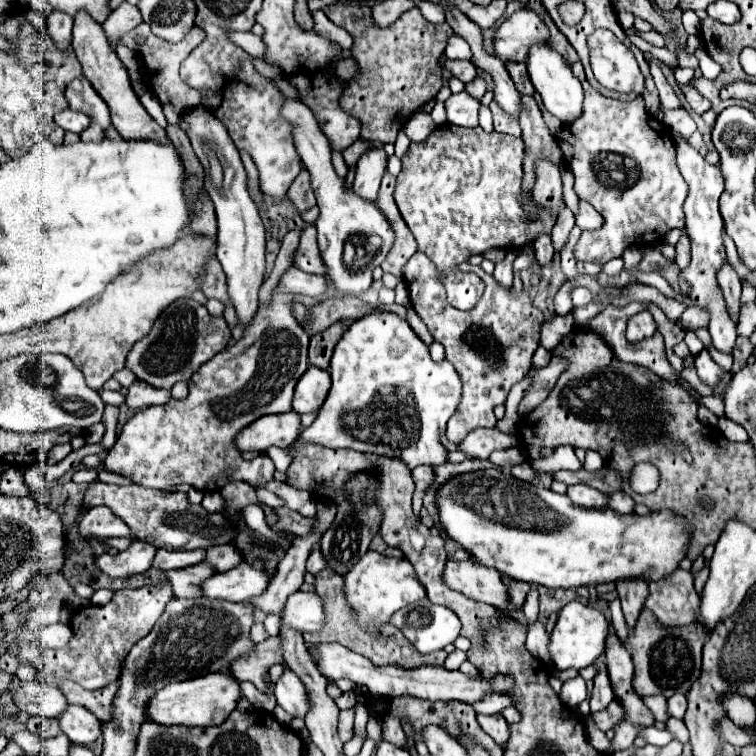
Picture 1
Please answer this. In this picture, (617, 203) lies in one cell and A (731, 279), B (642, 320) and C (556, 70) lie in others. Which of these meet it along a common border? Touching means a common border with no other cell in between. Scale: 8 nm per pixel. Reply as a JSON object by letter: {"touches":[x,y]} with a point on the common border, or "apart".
{"A":"apart","B":"apart","C":{"touches":[582,93]}}

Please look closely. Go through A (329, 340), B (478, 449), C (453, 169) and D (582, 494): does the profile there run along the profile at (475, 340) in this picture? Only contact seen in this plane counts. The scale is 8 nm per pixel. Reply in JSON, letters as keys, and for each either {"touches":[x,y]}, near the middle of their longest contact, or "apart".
{"A":"apart","B":{"touches":[473,429]},"C":{"touches":[444,285]},"D":"apart"}

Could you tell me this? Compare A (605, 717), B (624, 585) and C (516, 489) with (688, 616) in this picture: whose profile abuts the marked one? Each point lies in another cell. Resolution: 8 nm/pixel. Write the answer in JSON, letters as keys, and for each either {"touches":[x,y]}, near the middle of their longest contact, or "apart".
{"A":"apart","B":{"touches":[647,595]},"C":{"touches":[663,577]}}

